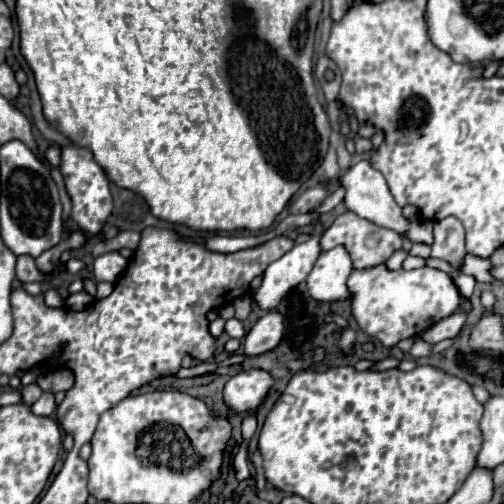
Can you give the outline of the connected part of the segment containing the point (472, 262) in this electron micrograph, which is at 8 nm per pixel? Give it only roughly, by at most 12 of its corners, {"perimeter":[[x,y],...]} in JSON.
{"perimeter":[[465,256],[459,272],[475,276],[477,282],[501,284],[491,274],[491,262]]}

